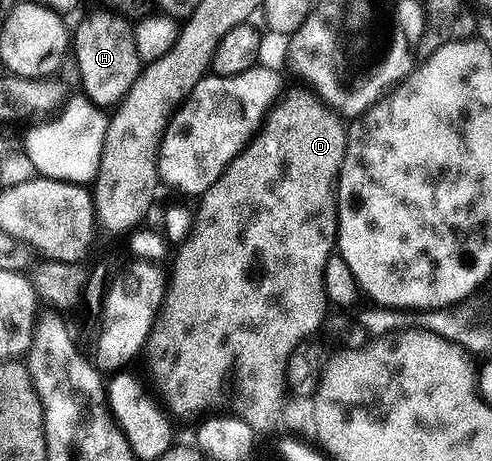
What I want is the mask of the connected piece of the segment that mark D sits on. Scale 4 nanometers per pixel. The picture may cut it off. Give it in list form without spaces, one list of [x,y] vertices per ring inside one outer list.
[[[286,88],[273,102],[265,114],[261,128],[253,134],[248,145],[232,163],[207,187],[205,193],[200,194],[198,205],[195,205],[195,222],[192,233],[185,238],[176,250],[177,259],[173,263],[173,275],[170,274],[165,290],[164,304],[160,308],[159,320],[148,340],[149,365],[153,368],[153,377],[157,380],[160,396],[165,396],[164,404],[174,414],[193,413],[196,409],[205,409],[208,405],[217,405],[226,401],[232,412],[241,417],[253,430],[273,429],[281,417],[281,408],[285,405],[285,368],[289,365],[289,356],[297,349],[297,344],[304,337],[309,337],[325,321],[327,298],[323,271],[327,267],[327,259],[334,256],[337,243],[337,199],[335,186],[337,176],[343,163],[345,154],[346,122],[336,109],[330,108],[321,96],[312,88],[303,89]]]

